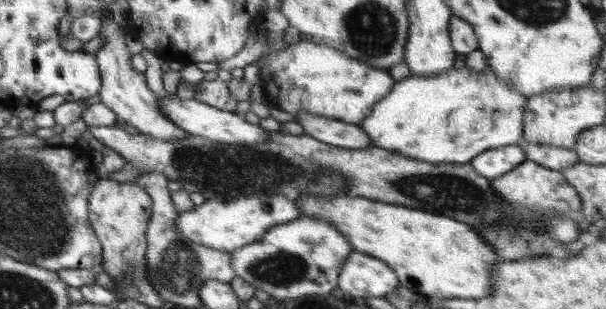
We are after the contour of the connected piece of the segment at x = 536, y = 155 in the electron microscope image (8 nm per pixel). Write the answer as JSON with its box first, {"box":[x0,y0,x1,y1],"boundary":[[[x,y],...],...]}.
{"box":[518,139,579,171],"boundary":[[[522,139],[518,145],[524,150],[528,160],[553,170],[561,171],[579,161],[578,154],[572,148],[533,144],[526,139]]]}

